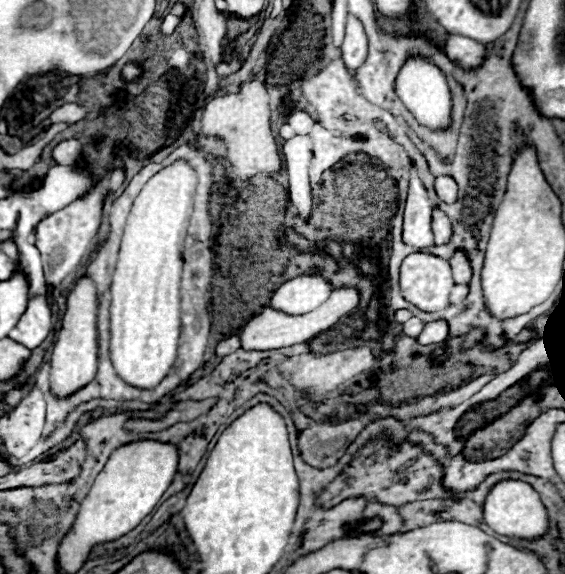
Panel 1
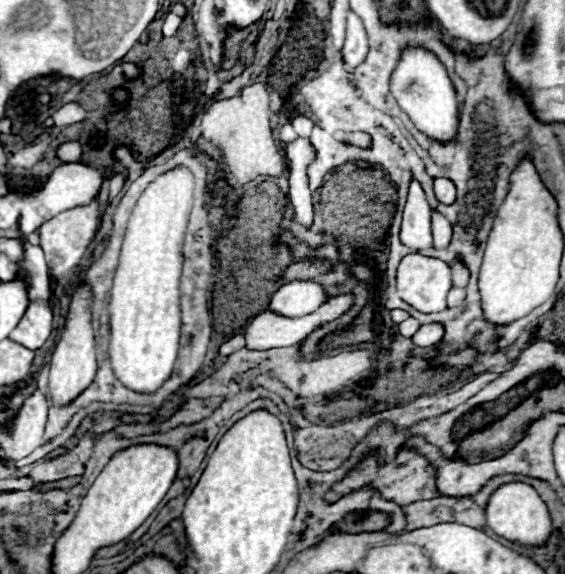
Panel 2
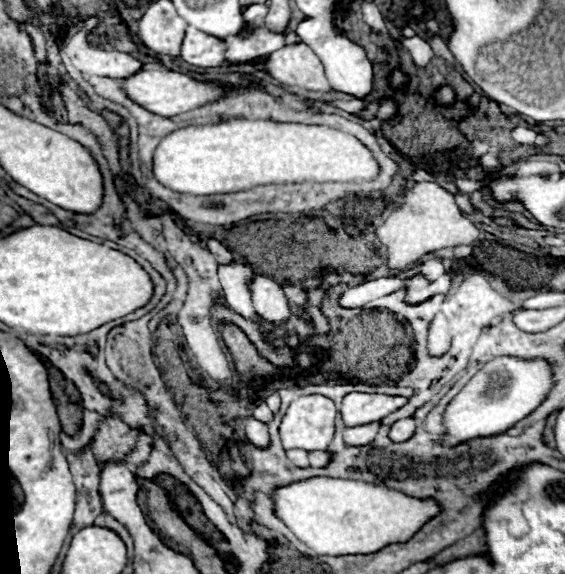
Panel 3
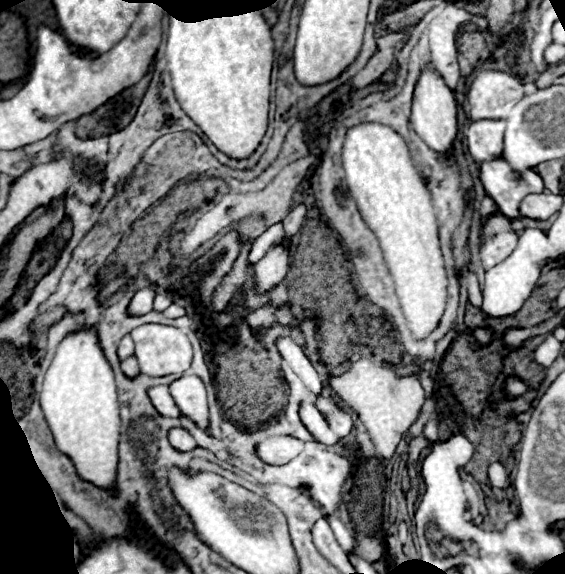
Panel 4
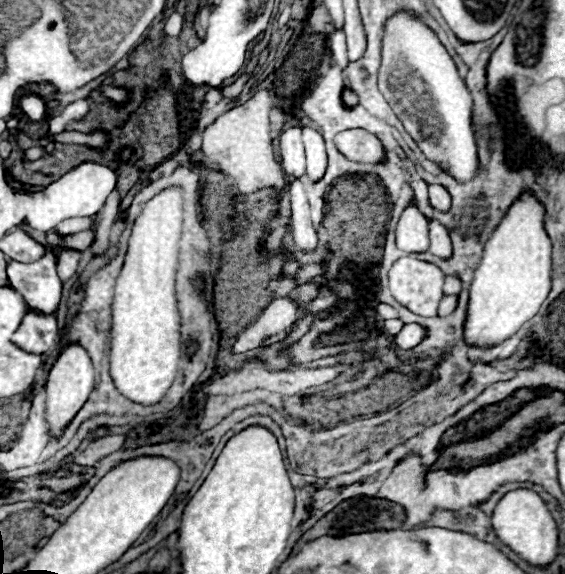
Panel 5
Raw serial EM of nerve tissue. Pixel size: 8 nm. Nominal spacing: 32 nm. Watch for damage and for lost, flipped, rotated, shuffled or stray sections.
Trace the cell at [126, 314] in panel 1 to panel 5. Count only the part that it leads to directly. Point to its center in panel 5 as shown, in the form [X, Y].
[145, 306]

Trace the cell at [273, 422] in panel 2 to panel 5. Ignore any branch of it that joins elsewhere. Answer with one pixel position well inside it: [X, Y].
[236, 527]

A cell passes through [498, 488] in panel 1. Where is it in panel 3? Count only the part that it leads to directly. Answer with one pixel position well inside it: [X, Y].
[96, 555]

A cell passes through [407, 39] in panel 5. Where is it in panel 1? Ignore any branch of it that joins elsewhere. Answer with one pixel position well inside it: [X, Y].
[424, 88]

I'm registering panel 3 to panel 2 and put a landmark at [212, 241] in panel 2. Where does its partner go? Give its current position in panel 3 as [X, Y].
[317, 210]

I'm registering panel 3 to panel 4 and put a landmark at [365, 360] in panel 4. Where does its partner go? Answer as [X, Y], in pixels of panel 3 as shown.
[376, 229]

